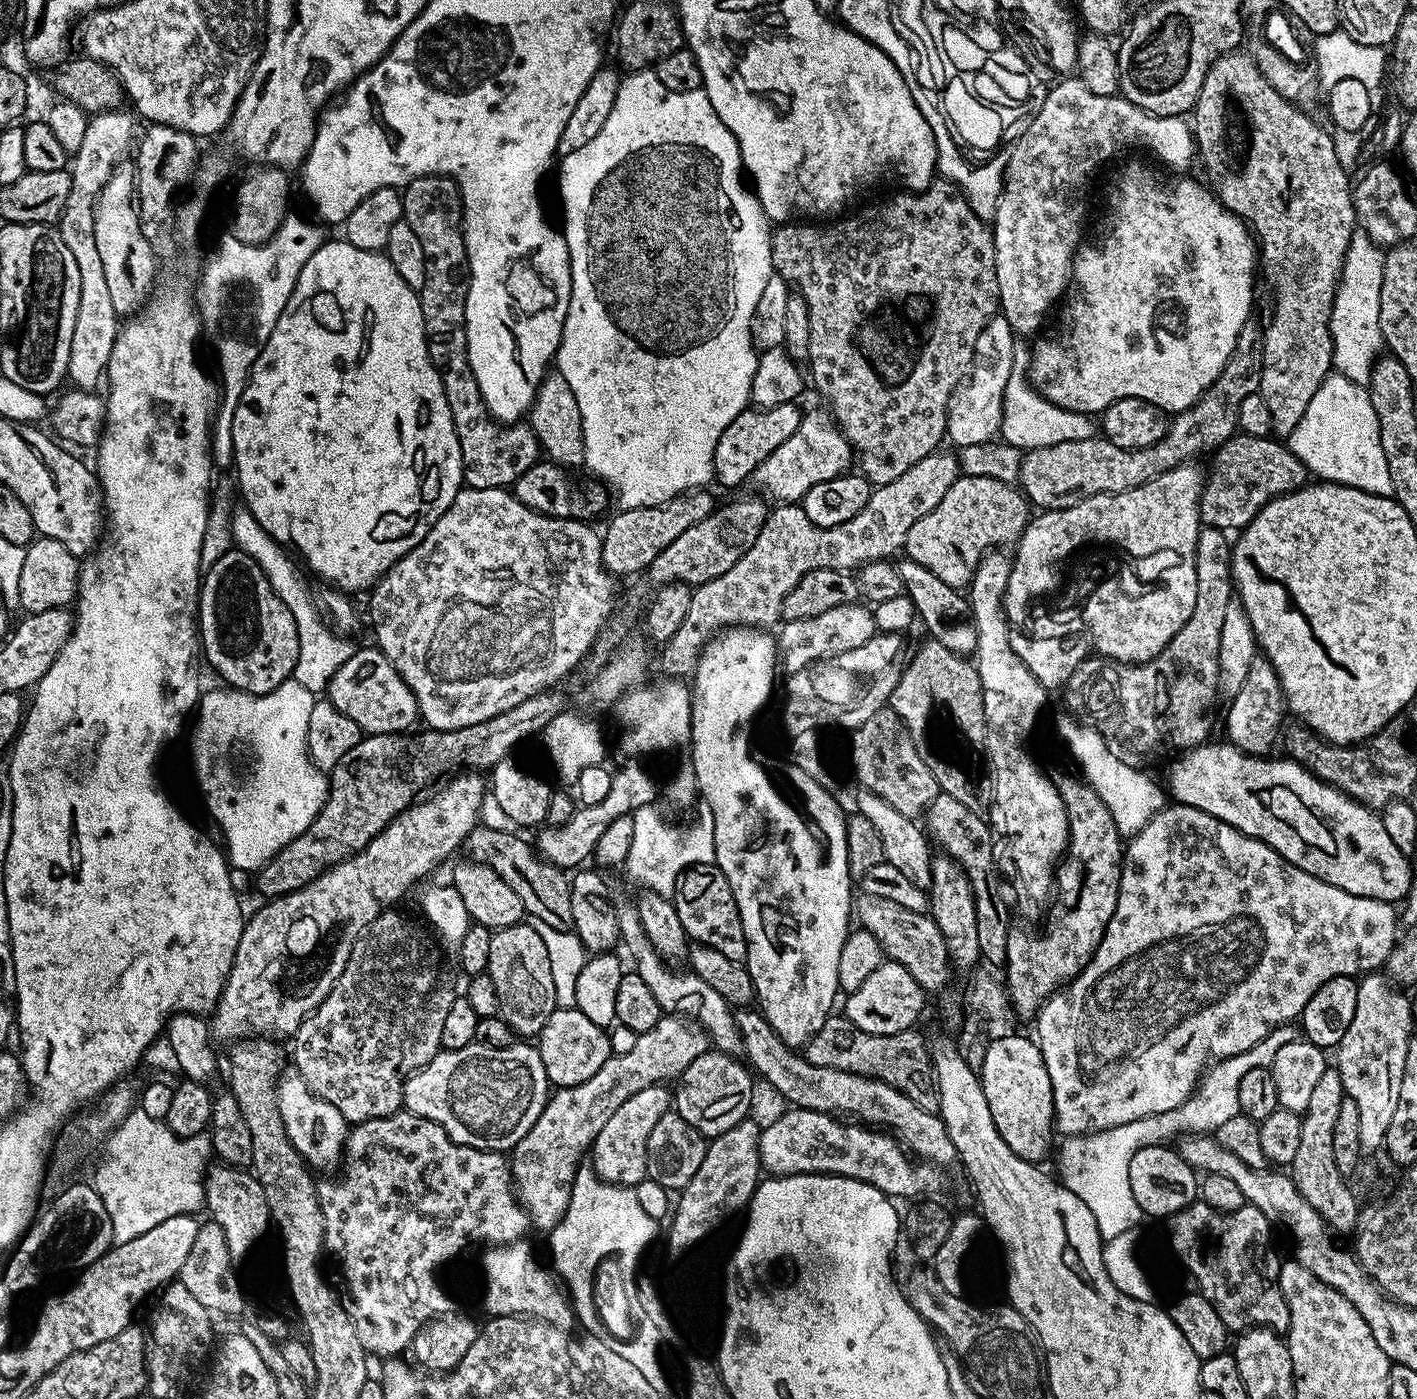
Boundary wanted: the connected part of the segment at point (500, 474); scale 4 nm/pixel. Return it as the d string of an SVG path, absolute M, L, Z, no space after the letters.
M420 176L410 181L403 189L403 219L410 226L414 226L414 234L418 234L418 239L422 241L422 250L426 250L426 282L418 290L418 303L422 306L428 353L432 359L433 368L436 368L440 375L440 386L446 394L448 411L454 422L456 443L462 450L464 484L469 488L508 488L515 485L516 479L526 474L530 466L538 463L542 456L542 449L536 440L535 433L527 423L517 422L511 426L505 426L489 416L478 382L470 370L468 347L464 337L465 280L470 257L464 245L464 233L458 223L457 213L455 216L448 208L435 208L432 205L432 196L452 196L455 192L457 195L458 185L451 176Z

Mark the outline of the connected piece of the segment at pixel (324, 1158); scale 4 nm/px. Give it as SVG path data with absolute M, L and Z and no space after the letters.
M289 1070L281 1075L276 1086L276 1108L284 1119L288 1140L304 1159L305 1165L316 1169L332 1168L335 1164L337 1167L341 1163L344 1145L348 1142L349 1122L338 1106L330 1106L330 1102L318 1098L299 1072Z

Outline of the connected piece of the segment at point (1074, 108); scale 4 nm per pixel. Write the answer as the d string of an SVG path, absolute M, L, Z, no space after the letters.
M1064 78L1061 84L1053 83L1048 88L1046 98L1042 102L1042 106L1036 112L1034 122L1030 122L1030 126L1026 130L1026 134L1022 134L1022 138L1018 138L1018 146L1014 146L1014 154L1010 154L1010 162L1004 171L1004 185L1000 191L998 198L998 206L996 207L996 219L991 225L992 237L994 238L994 250L996 251L996 269L998 270L998 290L1000 291L1000 312L1008 319L1012 331L1024 338L1031 338L1036 331L1044 324L1044 315L1051 310L1056 304L1056 299L1063 297L1069 291L1070 281L1072 280L1072 262L1076 258L1076 250L1080 247L1084 236L1084 223L1088 220L1088 191L1092 188L1092 179L1096 176L1096 171L1103 166L1107 160L1115 158L1119 152L1124 152L1127 148L1145 148L1148 152L1153 152L1162 163L1168 168L1176 168L1172 170L1188 170L1194 164L1194 157L1197 155L1196 142L1194 139L1194 128L1191 123L1187 124L1184 116L1155 116L1146 110L1142 110L1138 106L1134 106L1129 100L1117 94L1115 96L1103 96L1102 94L1094 94L1094 90L1090 90L1090 86L1083 84L1079 78Z

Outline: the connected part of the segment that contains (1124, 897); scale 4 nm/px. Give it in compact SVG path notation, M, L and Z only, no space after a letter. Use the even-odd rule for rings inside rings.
M1175 802L1169 803L1167 806L1161 808L1160 811L1154 814L1154 818L1150 818L1150 822L1146 822L1146 826L1144 826L1140 832L1136 833L1135 836L1127 841L1126 851L1120 870L1118 906L1114 910L1114 918L1110 918L1110 926L1106 926L1106 934L1102 938L1102 942L1098 946L1094 958L1079 974L1077 974L1076 979L1073 980L1071 984L1067 985L1067 987L1047 1000L1034 1020L1034 1023L1036 1023L1036 1033L1034 1033L1034 1036L1040 1045L1040 1053L1046 1062L1052 1082L1052 1093L1054 1094L1056 1106L1056 1119L1054 1121L1055 1131L1059 1133L1059 1135L1061 1132L1061 1137L1064 1138L1083 1136L1090 1132L1101 1132L1107 1128L1122 1126L1126 1122L1134 1122L1135 1120L1146 1118L1147 1116L1157 1116L1158 1114L1169 1112L1178 1106L1182 1106L1191 1098L1192 1093L1196 1091L1211 1060L1216 1062L1229 1060L1231 1056L1237 1056L1246 1050L1250 1050L1254 1046L1258 1046L1276 1028L1282 1028L1299 1021L1304 1015L1306 1002L1310 1002L1310 998L1314 998L1314 990L1318 990L1318 986L1330 982L1330 978L1338 978L1339 976L1360 978L1363 972L1372 972L1375 968L1383 969L1385 965L1387 965L1388 955L1390 955L1393 948L1396 947L1398 939L1398 931L1396 932L1396 912L1392 908L1395 907L1393 907L1389 901L1375 900L1374 898L1366 898L1365 896L1355 896L1346 890L1342 890L1338 886L1330 886L1326 882L1314 878L1314 874L1310 874L1298 866L1289 864L1287 860L1281 858L1269 844L1263 844L1260 840L1255 840L1253 836L1242 834L1234 826L1230 826L1226 822L1222 822L1210 814L1206 814L1200 808L1186 806L1185 804L1177 804ZM1188 956L1254 956L1254 958L1188 958Z

